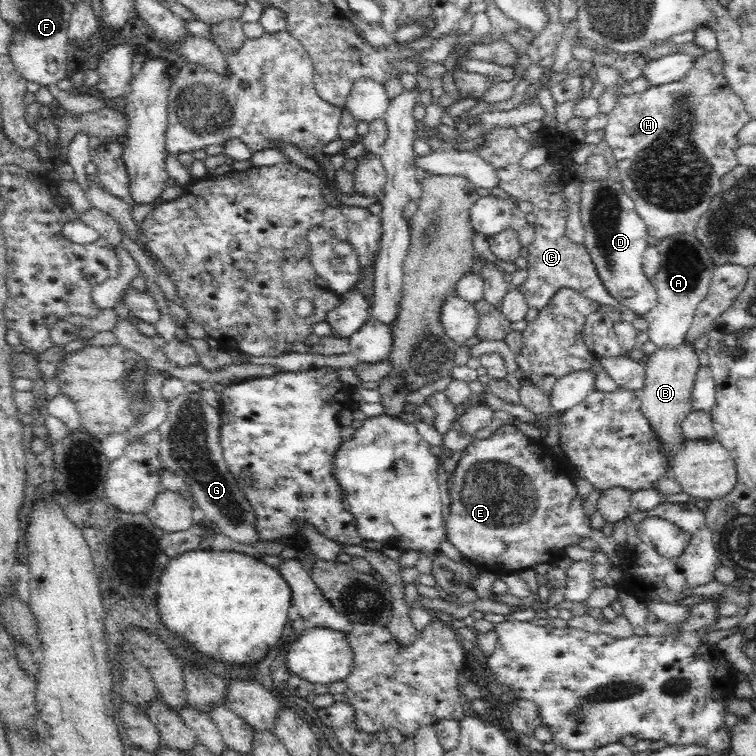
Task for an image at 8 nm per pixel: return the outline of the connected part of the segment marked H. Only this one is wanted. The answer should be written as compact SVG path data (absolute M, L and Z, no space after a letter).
M714 49L712 52L704 54L704 56L698 56L694 60L694 64L692 64L692 70L688 70L677 82L670 82L668 85L652 86L650 90L646 90L641 94L627 94L622 99L618 99L614 109L607 115L608 122L604 127L604 139L612 149L612 154L618 164L622 187L624 187L626 194L634 201L636 212L640 215L643 222L646 223L649 234L658 241L671 234L686 233L694 235L700 217L711 205L712 197L715 197L722 190L724 176L731 173L736 166L739 166L735 153L735 150L740 146L738 139L739 130L751 119L742 100L732 93L732 89L730 89L726 79L724 79L722 55L718 53L717 49Z

